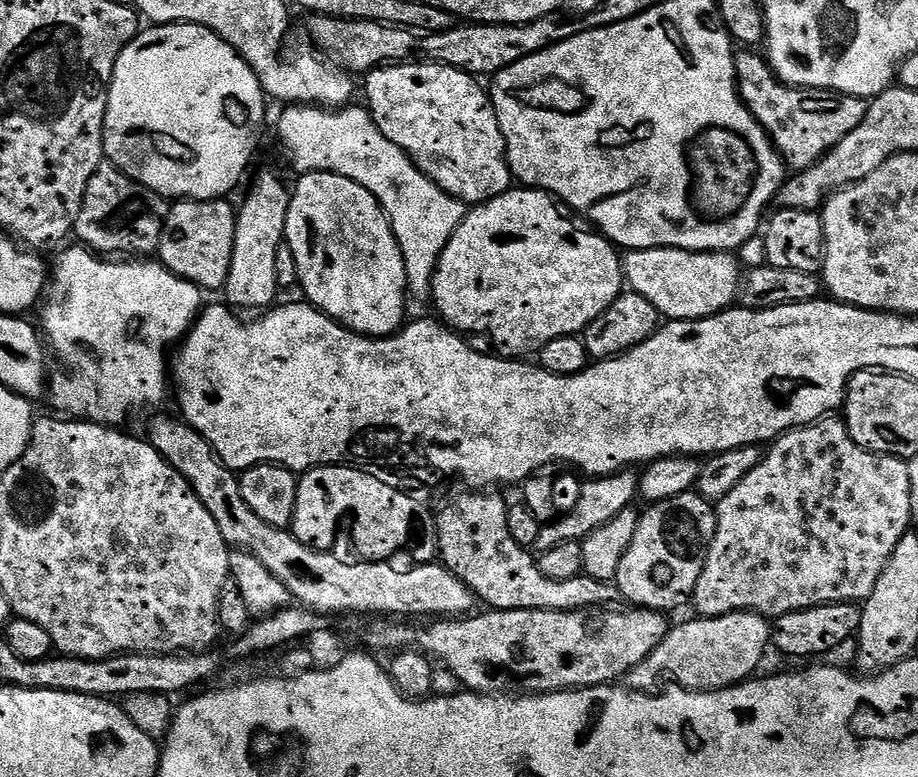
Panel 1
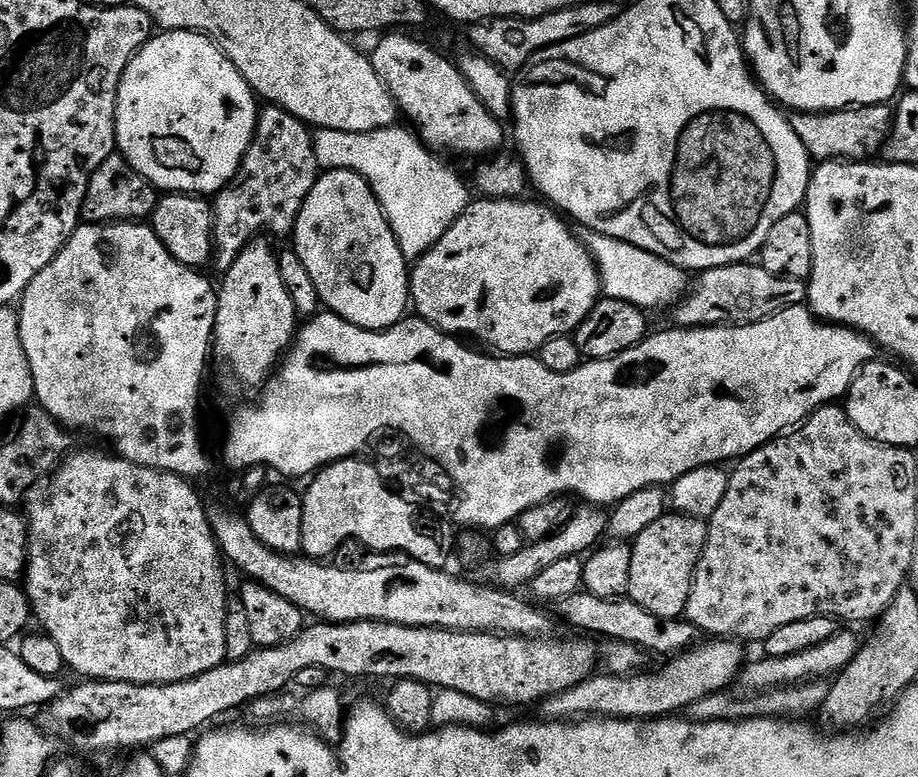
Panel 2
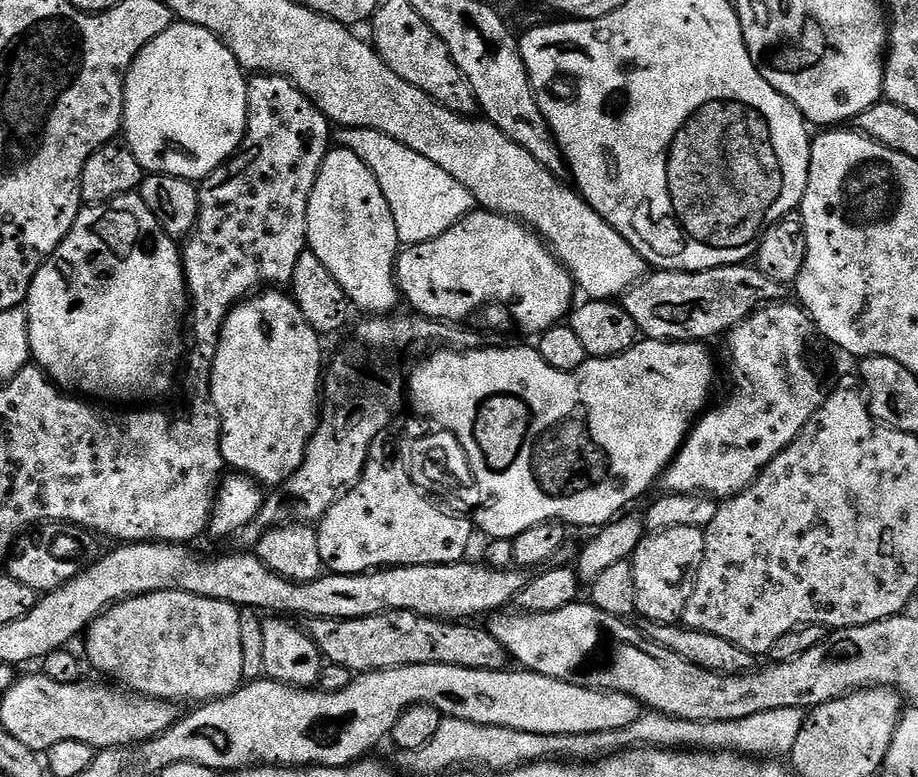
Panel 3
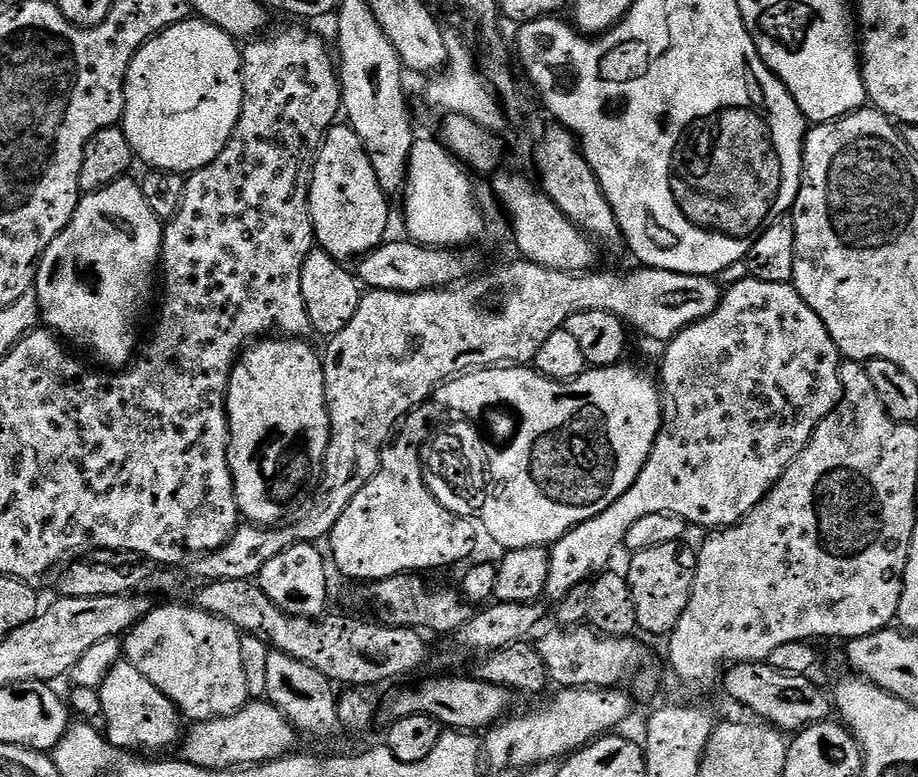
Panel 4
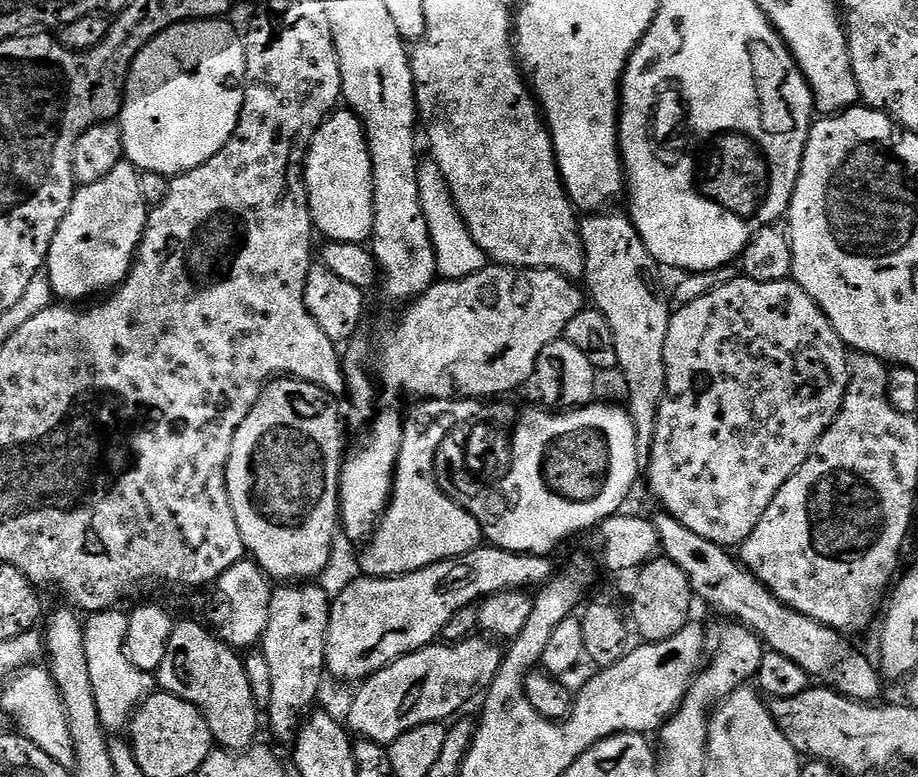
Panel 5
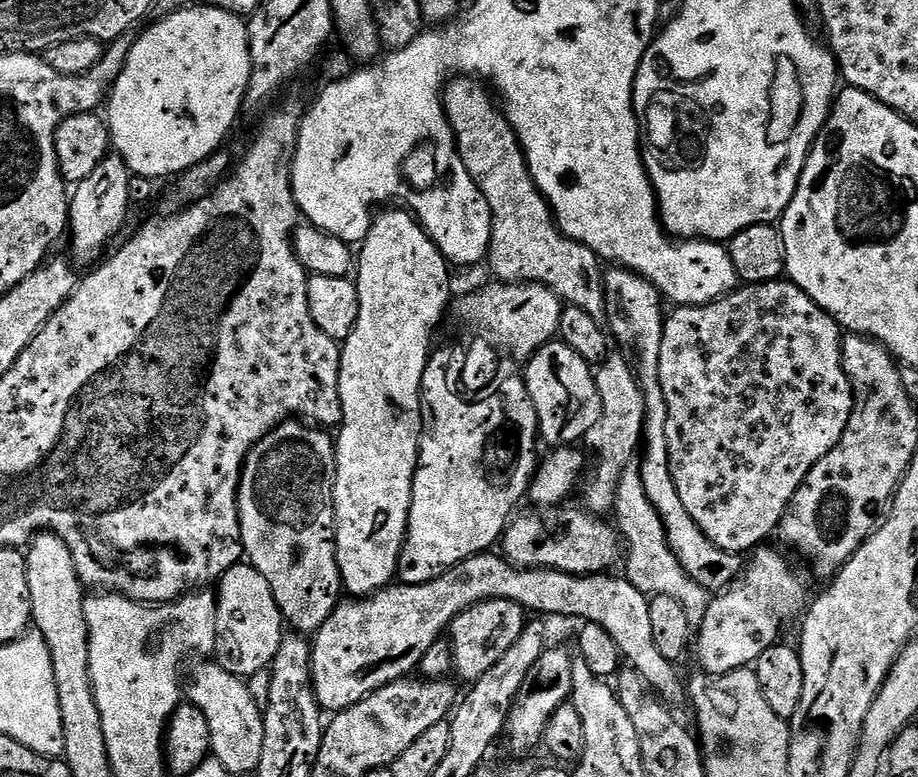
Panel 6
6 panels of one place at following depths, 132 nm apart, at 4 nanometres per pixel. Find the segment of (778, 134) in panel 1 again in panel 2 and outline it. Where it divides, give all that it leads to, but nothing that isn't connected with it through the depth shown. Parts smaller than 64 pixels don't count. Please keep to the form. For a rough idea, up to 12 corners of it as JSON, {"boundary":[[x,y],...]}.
{"boundary":[[888,104],[796,112],[813,161],[864,162],[892,131]]}

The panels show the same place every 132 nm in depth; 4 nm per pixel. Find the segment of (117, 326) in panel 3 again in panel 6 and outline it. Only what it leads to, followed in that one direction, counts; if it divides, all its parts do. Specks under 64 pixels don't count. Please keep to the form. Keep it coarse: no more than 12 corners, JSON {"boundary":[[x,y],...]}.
{"boundary":[[110,154],[70,196],[72,248],[92,260],[130,211],[130,173]]}

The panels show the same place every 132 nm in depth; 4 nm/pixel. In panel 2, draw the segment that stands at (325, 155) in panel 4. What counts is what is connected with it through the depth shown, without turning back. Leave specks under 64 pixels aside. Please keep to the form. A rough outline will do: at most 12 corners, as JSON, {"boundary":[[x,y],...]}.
{"boundary":[[333,168],[294,251],[327,311],[405,319],[410,261],[372,187]]}

